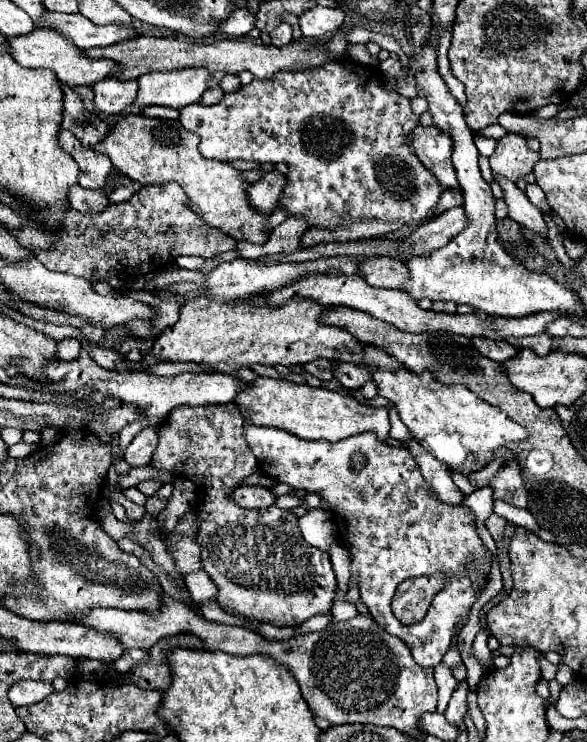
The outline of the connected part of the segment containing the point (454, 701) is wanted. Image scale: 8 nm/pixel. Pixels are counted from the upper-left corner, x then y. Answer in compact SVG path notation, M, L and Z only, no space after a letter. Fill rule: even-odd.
M462 680L462 682L456 686L456 690L454 690L454 694L452 694L450 702L448 702L448 708L446 708L446 714L444 714L444 716L446 716L448 722L452 722L454 726L458 726L458 724L464 720L464 716L466 716L466 710L468 710L468 706L466 706L468 692L470 692L468 682Z

